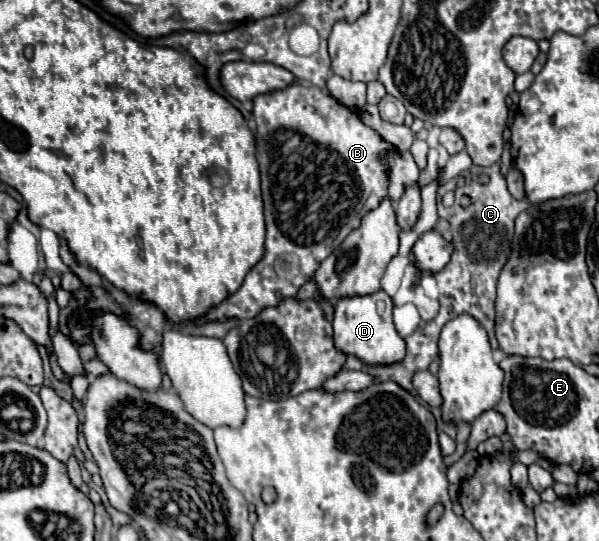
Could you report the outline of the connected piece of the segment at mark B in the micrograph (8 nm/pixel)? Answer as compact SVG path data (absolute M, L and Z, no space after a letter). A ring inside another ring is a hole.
M294 82L294 84L290 84L288 88L284 88L284 90L274 90L274 92L270 92L270 94L260 94L260 96L256 96L254 98L254 110L252 110L252 114L254 114L254 118L256 118L256 124L258 124L258 132L256 132L256 158L258 158L258 164L260 164L260 174L262 174L262 198L264 198L264 216L266 216L266 254L264 254L264 258L248 272L248 276L244 278L244 284L238 288L238 292L236 294L232 294L228 300L224 300L220 306L216 306L214 310L210 310L204 318L200 318L198 322L202 322L202 320L226 320L226 318L240 318L240 320L244 320L244 318L254 318L264 306L274 306L276 302L280 302L280 300L284 300L284 298L290 298L290 296L296 296L296 292L298 292L298 288L308 280L308 278L312 278L314 276L314 272L316 272L316 268L320 266L320 262L324 260L324 258L328 258L328 254L332 254L332 250L336 248L336 246L340 246L340 242L350 234L350 230L354 230L358 224L360 224L360 218L364 216L364 210L372 210L372 206L376 206L376 202L380 202L380 198L384 198L386 196L386 186L388 186L388 176L386 176L386 164L384 162L380 162L378 160L378 154L380 152L384 152L386 148L390 148L390 144L386 142L386 140L382 140L380 138L380 134L376 134L372 128L368 128L368 126L364 126L362 122L360 122L360 118L358 118L358 114L354 112L354 110L350 110L350 108L346 108L344 104L340 104L338 100L334 100L326 90L320 90L318 86L310 86L310 84L302 84L302 82Z

